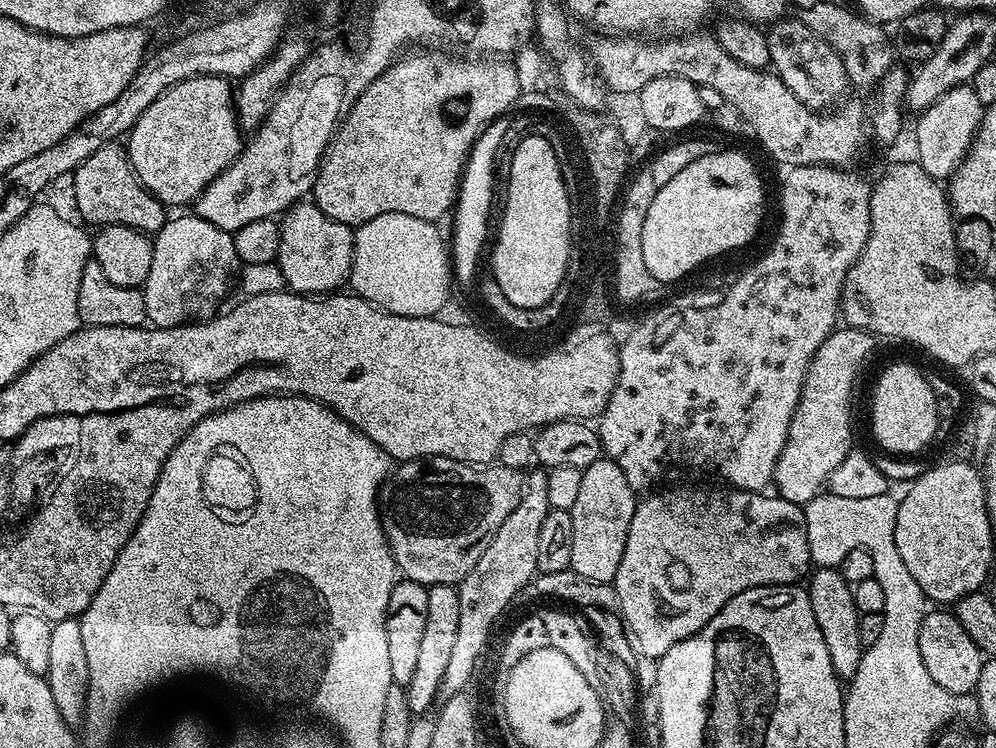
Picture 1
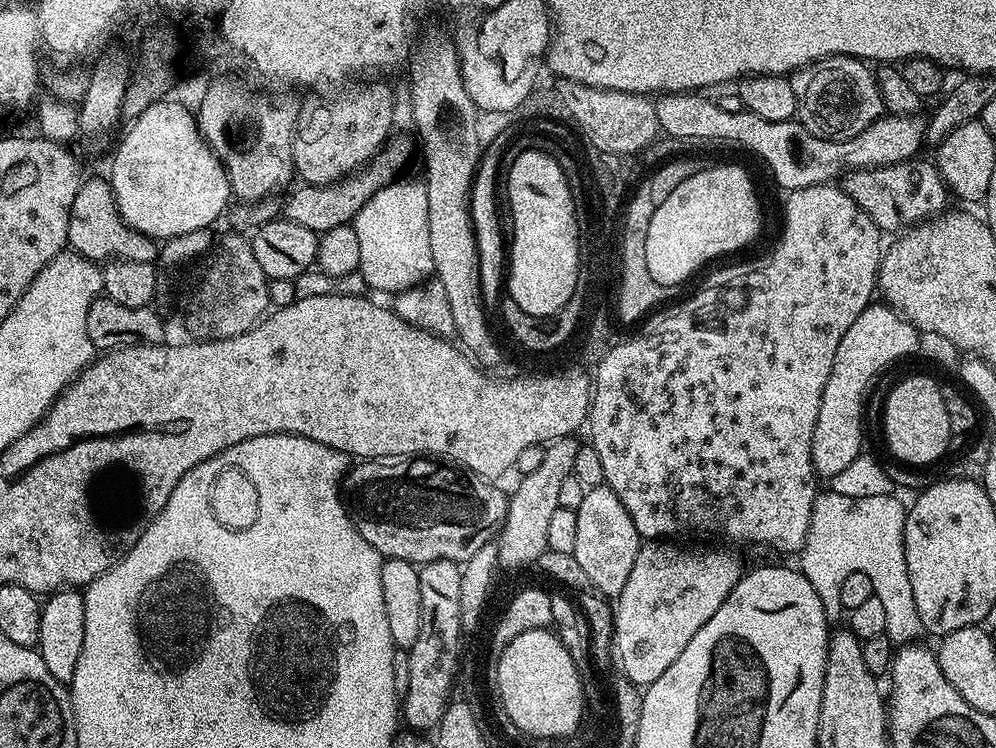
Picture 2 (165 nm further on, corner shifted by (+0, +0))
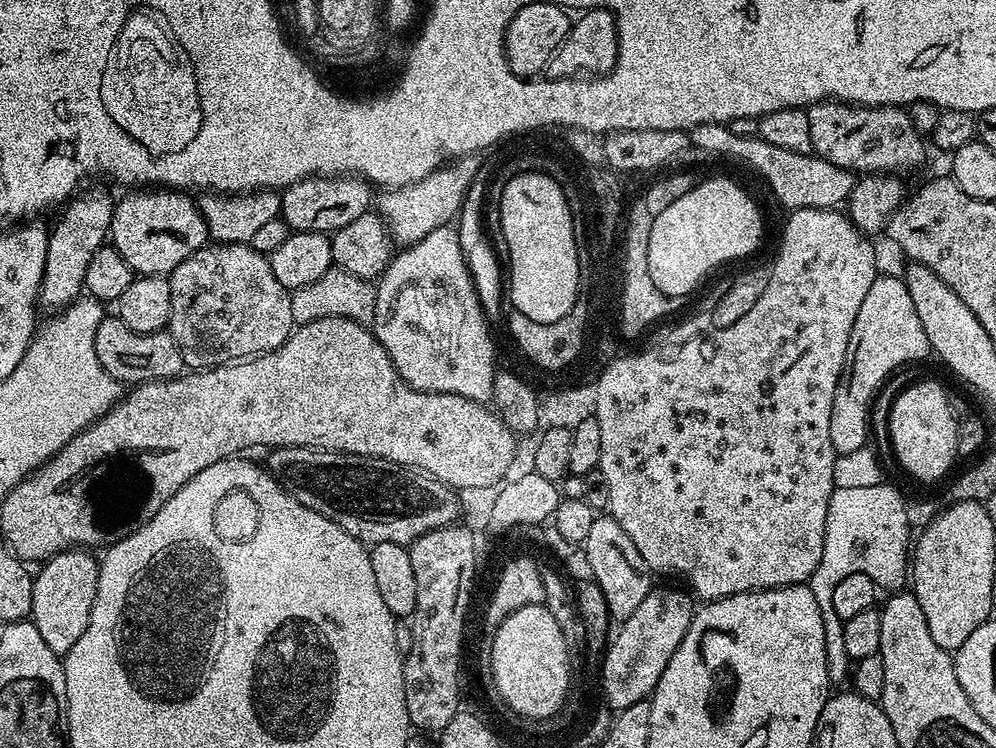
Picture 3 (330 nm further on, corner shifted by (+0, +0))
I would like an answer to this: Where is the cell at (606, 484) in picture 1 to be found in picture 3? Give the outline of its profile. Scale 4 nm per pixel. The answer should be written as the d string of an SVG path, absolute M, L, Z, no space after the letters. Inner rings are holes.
M607 514L597 515L594 526L590 526L590 534L586 534L583 545L586 558L590 558L592 579L602 586L602 594L606 594L606 606L609 617L623 622L627 616L634 614L642 603L642 598L654 587L653 573L646 566L642 554L638 554L638 546L630 542L626 530L618 526L618 522Z

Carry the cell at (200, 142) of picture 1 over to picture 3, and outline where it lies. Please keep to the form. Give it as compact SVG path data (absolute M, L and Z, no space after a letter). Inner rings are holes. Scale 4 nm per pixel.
M132 190L129 196L115 201L112 209L112 227L110 229L111 247L126 258L133 273L141 276L167 276L178 266L178 262L186 262L190 254L209 243L208 227L204 215L200 213L200 205L195 199L191 200L188 194L180 190Z

